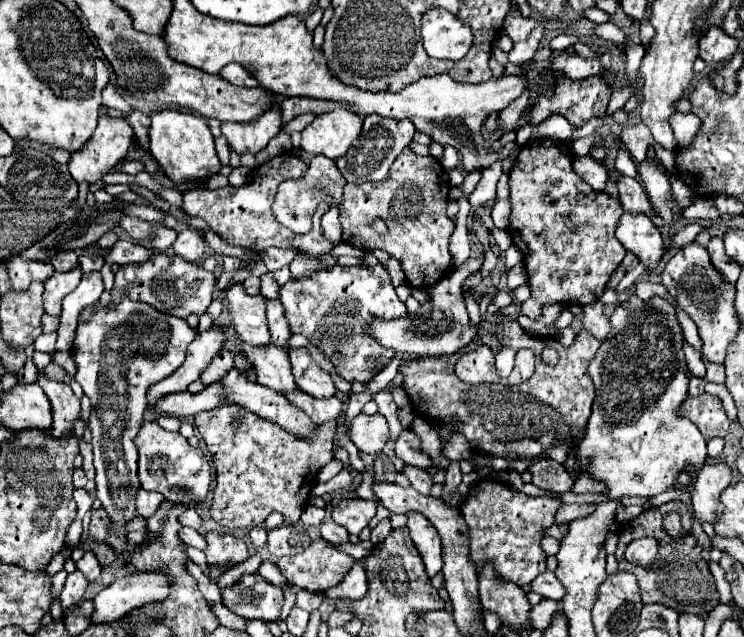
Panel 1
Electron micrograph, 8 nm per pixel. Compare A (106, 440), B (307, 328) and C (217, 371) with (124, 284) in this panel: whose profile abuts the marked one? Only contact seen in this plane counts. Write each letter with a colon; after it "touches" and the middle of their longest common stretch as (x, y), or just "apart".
A: touches (148, 304)
B: apart
C: apart

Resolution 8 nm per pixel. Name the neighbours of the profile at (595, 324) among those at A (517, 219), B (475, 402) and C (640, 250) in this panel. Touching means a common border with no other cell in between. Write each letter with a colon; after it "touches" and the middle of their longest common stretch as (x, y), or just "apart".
A: touches (590, 301)
B: touches (593, 335)
C: apart

